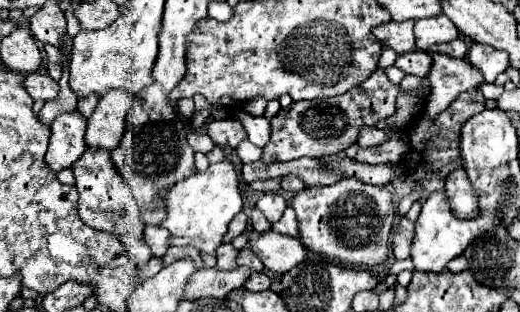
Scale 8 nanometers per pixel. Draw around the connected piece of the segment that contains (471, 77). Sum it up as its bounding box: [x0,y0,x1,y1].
[425,54,485,118]

